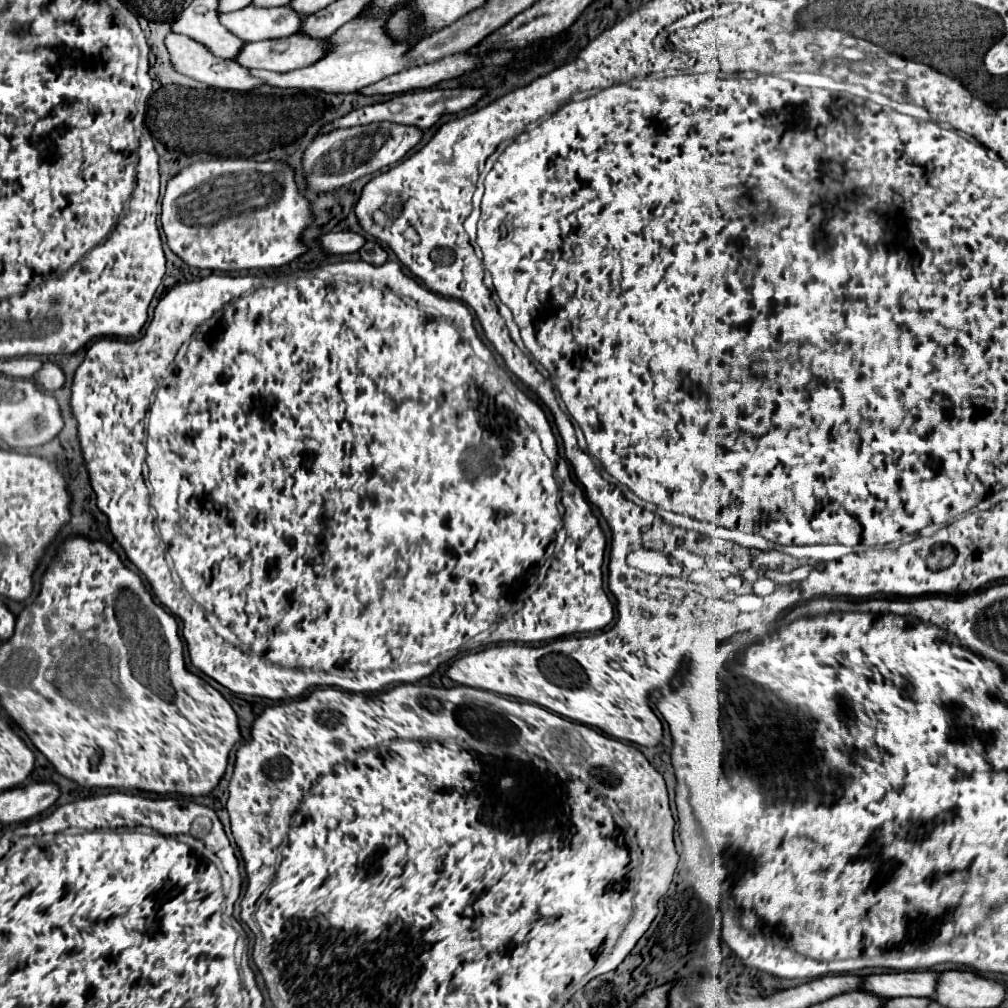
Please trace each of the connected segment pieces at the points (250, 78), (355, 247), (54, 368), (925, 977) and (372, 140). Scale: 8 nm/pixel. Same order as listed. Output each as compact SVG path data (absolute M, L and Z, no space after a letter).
M170 33L166 37L166 47L170 51L170 57L172 57L172 63L174 63L176 71L180 71L180 73L184 73L184 75L188 75L188 77L192 77L200 83L206 83L210 87L232 89L232 91L248 91L248 89L256 89L256 87L264 85L264 81L254 77L248 67L240 65L238 61L226 61L222 57L216 57L210 49L206 49L206 45L190 39L190 37Z
M342 231L342 233L328 233L328 235L322 235L320 243L326 247L326 251L344 255L344 253L356 253L356 251L360 251L362 245L366 243L366 239L364 239L362 235L358 235L358 233Z
M48 361L48 363L46 363L46 369L42 369L42 373L34 377L34 381L36 381L38 385L42 385L42 389L56 391L56 389L60 389L60 387L64 385L66 375L64 375L64 371L62 371L62 367L60 367L58 363L50 363L50 361Z
M904 971L904 973L876 973L866 977L864 991L894 997L932 997L938 987L940 971Z
M392 121L334 129L330 133L320 135L310 145L310 149L306 149L302 171L306 175L310 189L326 193L342 185L348 185L364 175L380 171L382 167L390 167L402 161L404 155L422 141L422 137L424 137L424 129L416 125L400 125Z

